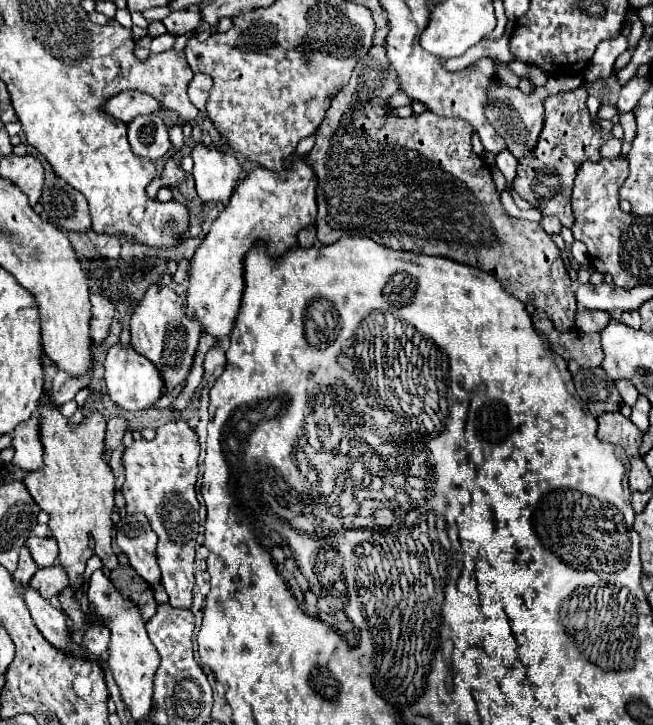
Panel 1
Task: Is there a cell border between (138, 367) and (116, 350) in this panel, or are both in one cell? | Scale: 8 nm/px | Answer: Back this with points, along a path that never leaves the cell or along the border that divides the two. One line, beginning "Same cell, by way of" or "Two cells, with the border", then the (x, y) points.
Same cell, by way of (124, 374)

